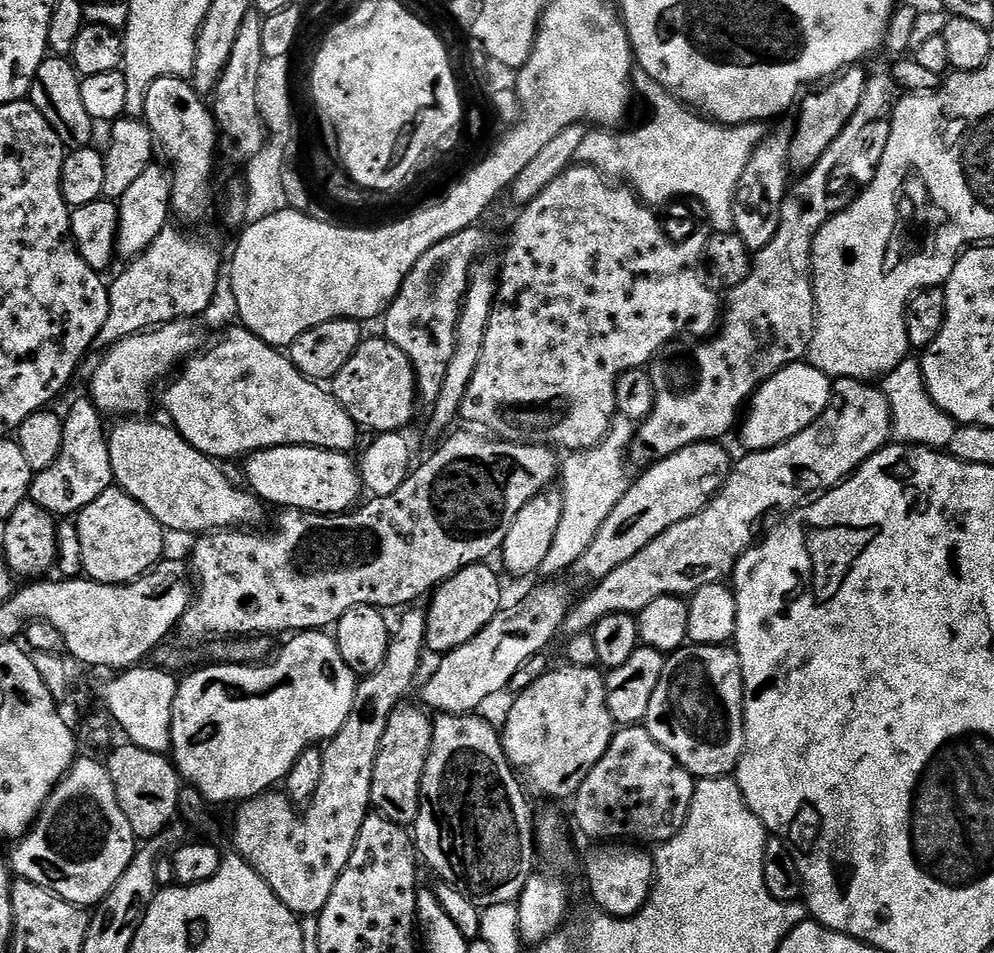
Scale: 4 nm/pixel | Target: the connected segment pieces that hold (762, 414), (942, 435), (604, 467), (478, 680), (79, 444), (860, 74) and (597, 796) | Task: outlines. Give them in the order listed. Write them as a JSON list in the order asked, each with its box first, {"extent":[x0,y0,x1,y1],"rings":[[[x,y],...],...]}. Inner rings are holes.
[{"extent":[738,362,833,452],"rings":[[[807,362],[791,364],[778,370],[747,401],[746,411],[738,428],[745,449],[748,452],[765,452],[806,430],[806,426],[814,423],[826,410],[832,397],[833,383],[833,377]]]},{"extent":[882,354,957,450],"rings":[[[909,354],[894,370],[890,370],[883,377],[882,387],[886,394],[886,402],[890,402],[890,414],[892,415],[892,440],[897,444],[915,444],[917,448],[930,448],[933,450],[951,449],[952,439],[957,430],[956,421],[950,418],[930,398],[926,378],[924,377],[924,365],[915,355]]]},{"extent":[539,418,634,578],"rings":[[[616,418],[612,421],[606,435],[593,448],[572,450],[563,457],[562,467],[558,472],[558,491],[562,494],[562,516],[558,522],[558,532],[546,558],[542,561],[539,575],[544,578],[556,578],[559,572],[567,573],[590,550],[602,522],[610,518],[610,510],[622,502],[630,483],[630,445],[634,435],[629,421]]]},{"extent":[424,582,570,714],"rings":[[[540,582],[533,592],[528,592],[517,604],[501,607],[500,613],[470,642],[439,657],[436,673],[424,684],[425,709],[436,714],[446,712],[475,713],[479,704],[507,689],[514,674],[526,661],[545,651],[548,643],[559,633],[568,615],[570,599],[560,582]]]},{"extent":[29,396,115,518],"rings":[[[84,396],[70,405],[63,417],[62,450],[50,467],[33,477],[29,492],[30,500],[58,518],[77,515],[115,483],[108,432],[100,409]]]},{"extent":[788,66,869,174],"rings":[[[864,66],[846,68],[823,86],[812,90],[817,92],[810,93],[808,97],[805,95],[799,101],[800,117],[792,128],[792,141],[788,151],[788,166],[793,173],[803,174],[811,170],[820,161],[822,154],[830,150],[830,142],[834,142],[834,138],[838,138],[838,134],[846,130],[862,102],[869,75],[869,69],[864,69]]]},{"extent":[571,726,697,846],"rings":[[[624,726],[613,731],[606,754],[602,754],[600,761],[588,771],[575,796],[571,797],[572,816],[586,835],[593,836],[593,841],[639,842],[644,846],[659,846],[682,830],[694,802],[697,783],[697,777],[691,776],[676,761],[674,754],[670,754],[670,750],[654,742],[647,727]]]}]

